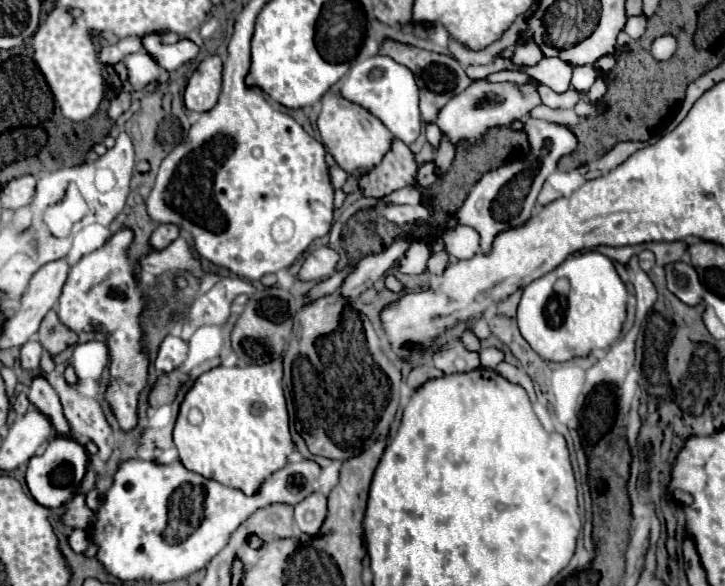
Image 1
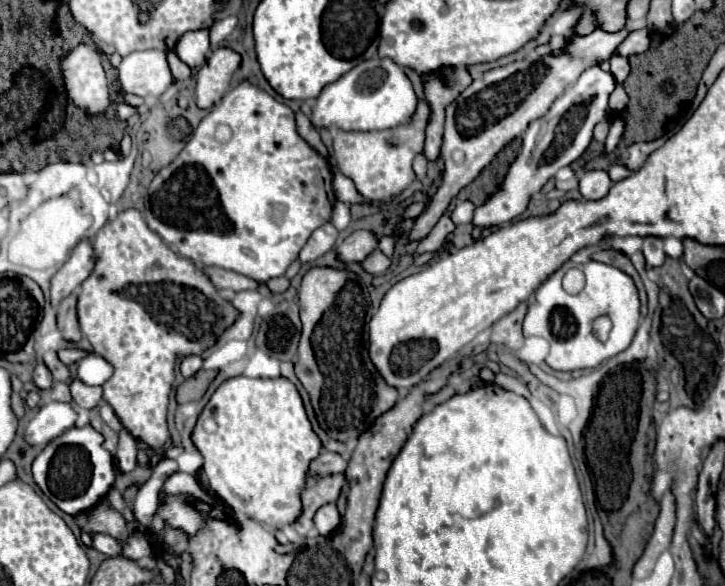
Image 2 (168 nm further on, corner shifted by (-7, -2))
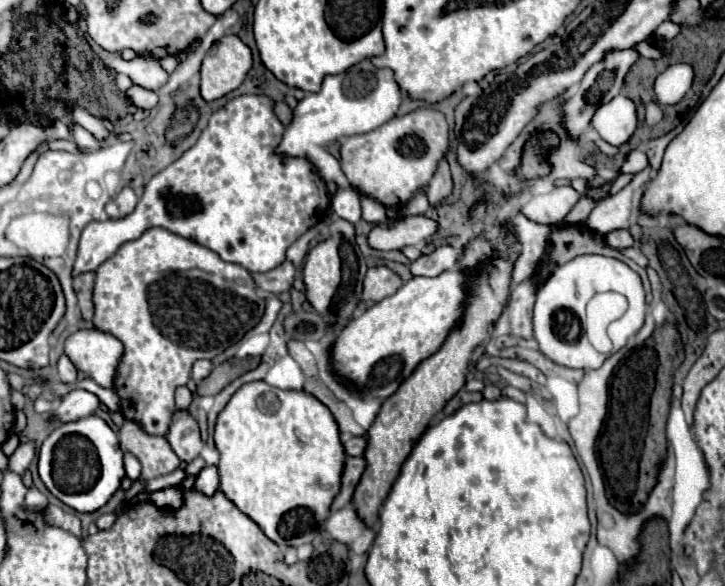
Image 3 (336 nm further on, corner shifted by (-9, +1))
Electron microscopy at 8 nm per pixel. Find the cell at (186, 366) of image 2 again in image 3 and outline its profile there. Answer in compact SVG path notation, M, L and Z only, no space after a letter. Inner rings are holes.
M197 360L191 368L191 378L195 382L201 382L209 372L211 372L211 362L209 360Z

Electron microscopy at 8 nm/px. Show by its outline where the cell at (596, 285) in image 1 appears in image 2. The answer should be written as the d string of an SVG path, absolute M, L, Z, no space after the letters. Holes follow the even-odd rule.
M599 261L563 263L555 273L547 277L547 281L539 285L535 299L537 299L535 305L531 305L529 313L525 315L523 333L525 337L533 337L533 335L543 337L549 343L549 355L545 357L545 363L555 371L593 369L601 365L609 357L627 349L639 327L639 295L633 279L621 269ZM571 267L579 267L587 277L585 289L579 295L569 295L561 287L561 279L565 271ZM603 313L607 313L613 321L613 329L605 343L597 341L595 335L591 333L591 321Z

